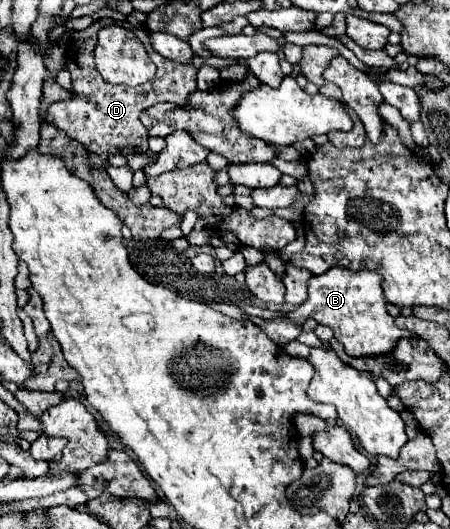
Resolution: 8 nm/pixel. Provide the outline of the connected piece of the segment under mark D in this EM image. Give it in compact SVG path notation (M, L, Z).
M95 21L93 25L75 31L73 41L65 49L65 59L67 59L67 69L71 73L71 87L77 93L77 97L69 101L59 101L53 103L47 111L45 121L53 123L57 129L65 131L71 139L79 141L87 151L97 153L101 157L107 157L109 153L119 153L119 155L129 155L129 153L145 153L147 147L147 131L143 123L139 121L139 115L143 109L161 103L161 101L171 101L175 105L185 105L187 95L197 89L195 77L197 77L197 67L181 65L175 61L169 61L161 57L155 49L151 49L151 59L157 65L157 75L153 81L147 81L145 85L137 87L127 87L127 85L109 85L107 81L101 81L101 75L95 69L93 61L93 49L97 45L97 33L103 29L103 21Z

